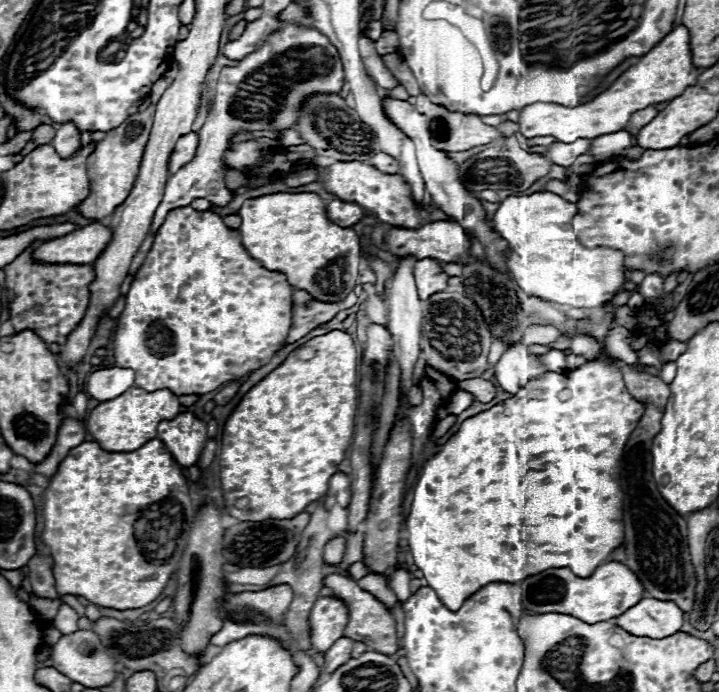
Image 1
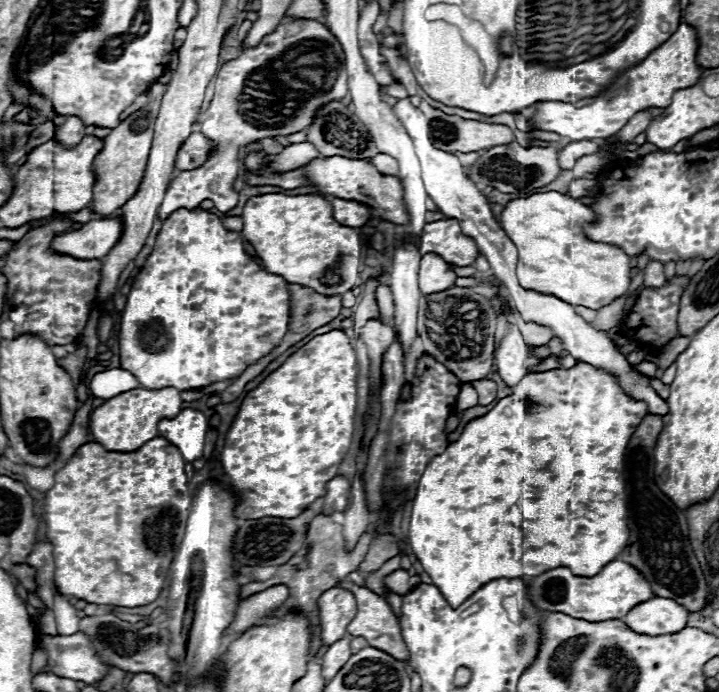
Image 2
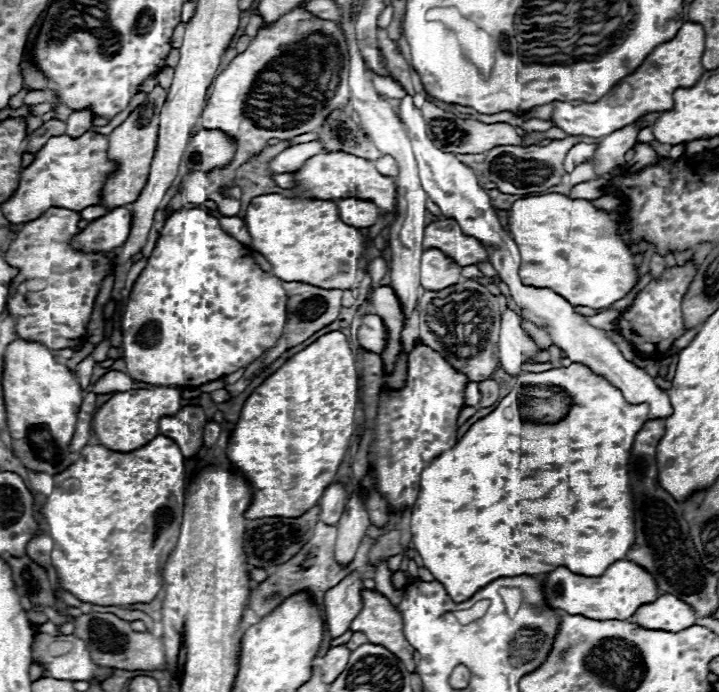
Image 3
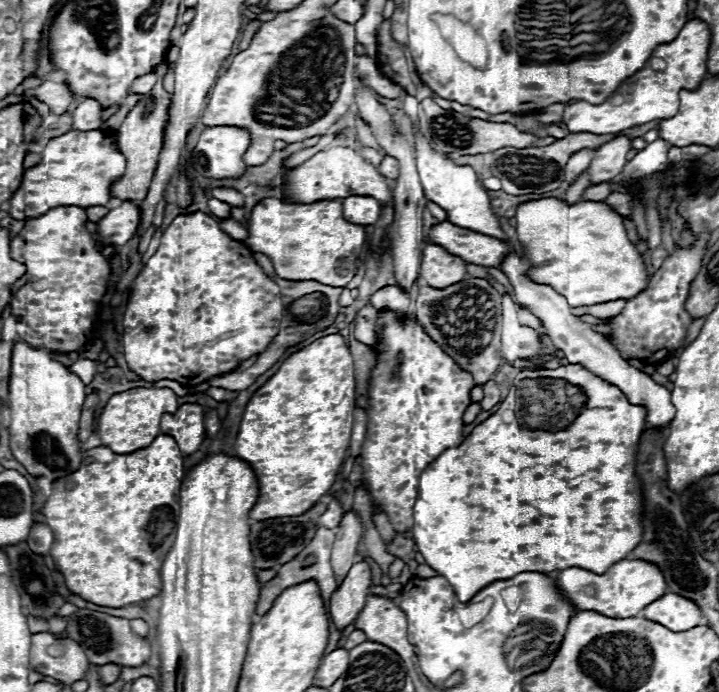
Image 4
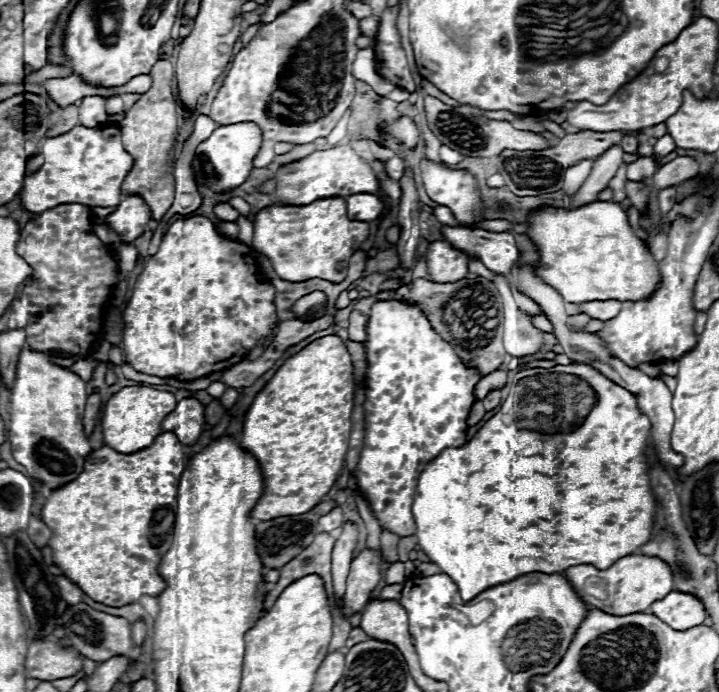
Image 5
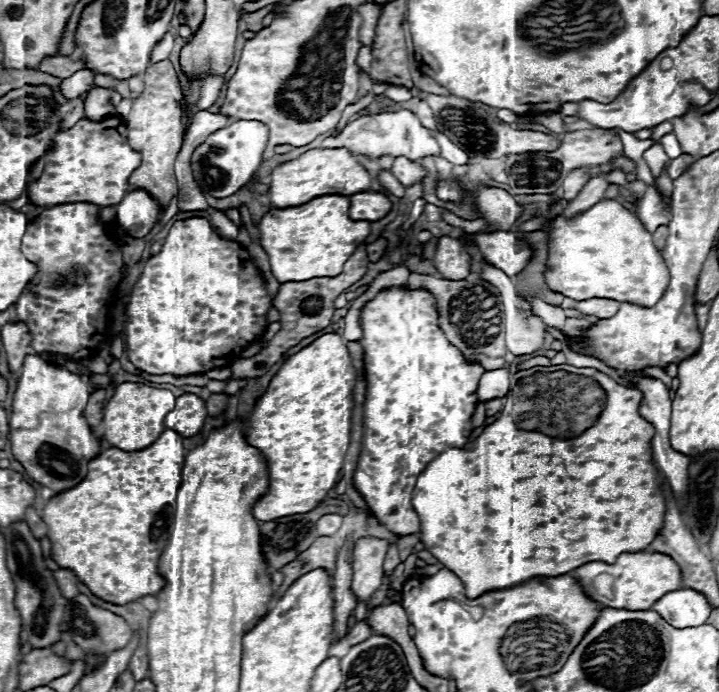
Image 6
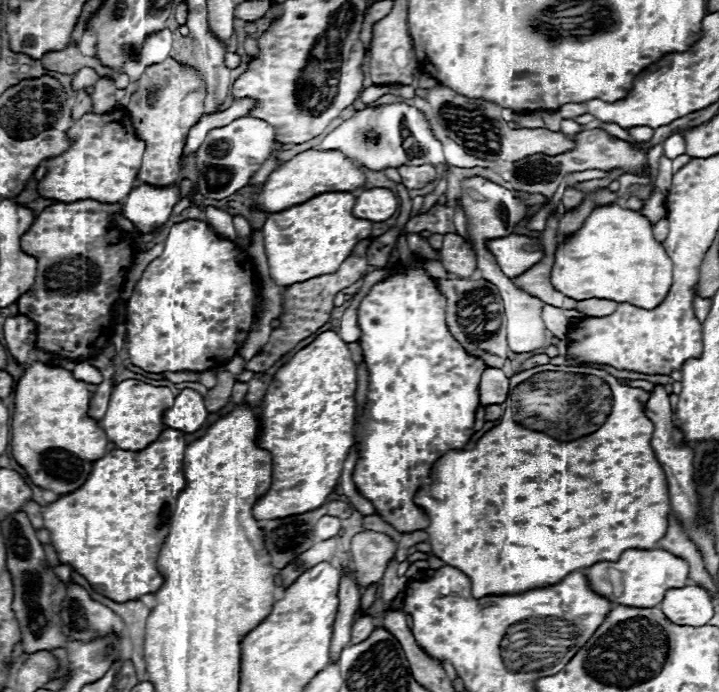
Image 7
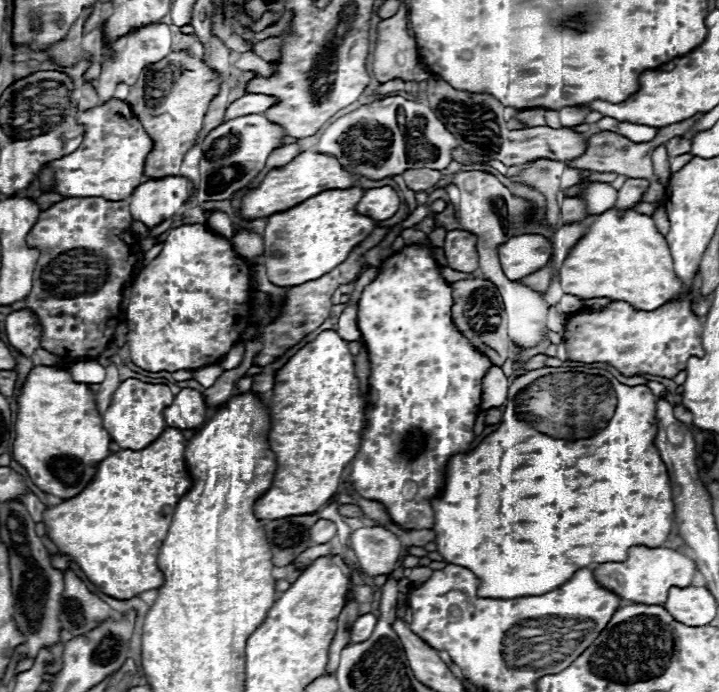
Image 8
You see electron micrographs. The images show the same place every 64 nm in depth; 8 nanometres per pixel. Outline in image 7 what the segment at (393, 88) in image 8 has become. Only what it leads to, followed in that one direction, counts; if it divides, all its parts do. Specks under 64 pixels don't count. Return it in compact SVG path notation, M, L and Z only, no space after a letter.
M390 84L390 85L373 85L365 90L363 90L362 94L360 95L361 100L365 104L370 104L376 101L381 96L389 93L392 88L400 86L399 84Z

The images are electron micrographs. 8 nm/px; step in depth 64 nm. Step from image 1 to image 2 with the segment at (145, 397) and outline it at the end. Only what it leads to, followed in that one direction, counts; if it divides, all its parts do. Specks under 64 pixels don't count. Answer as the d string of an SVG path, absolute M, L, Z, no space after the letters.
M134 388L122 392L102 406L98 406L90 414L90 432L98 444L112 452L134 452L148 440L158 436L158 422L162 418L172 418L182 410L182 398L176 388L160 388L160 390L144 390Z

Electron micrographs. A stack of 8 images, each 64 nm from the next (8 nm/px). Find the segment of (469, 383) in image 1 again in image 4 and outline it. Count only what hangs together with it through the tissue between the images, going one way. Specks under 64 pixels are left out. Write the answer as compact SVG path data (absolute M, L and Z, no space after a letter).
M488 380L488 382L484 384L484 398L480 400L482 410L490 410L490 408L494 408L500 400L502 400L502 398L500 398L500 390L498 390L496 382L494 382L494 380Z

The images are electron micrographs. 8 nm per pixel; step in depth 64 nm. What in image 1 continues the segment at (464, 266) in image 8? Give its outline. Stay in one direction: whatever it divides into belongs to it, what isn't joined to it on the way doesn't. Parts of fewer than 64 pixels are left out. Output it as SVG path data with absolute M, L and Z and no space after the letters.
M422 258L414 266L414 278L416 278L416 288L418 296L426 300L428 296L446 290L448 286L448 274L444 274L442 266L434 258Z

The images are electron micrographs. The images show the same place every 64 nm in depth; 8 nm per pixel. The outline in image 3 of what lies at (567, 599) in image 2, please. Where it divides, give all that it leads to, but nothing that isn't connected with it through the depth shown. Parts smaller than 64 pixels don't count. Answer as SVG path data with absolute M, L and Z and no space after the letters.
M628 560L610 564L602 576L582 576L570 572L568 568L556 568L544 576L544 592L552 608L596 620L628 620L642 604L654 602L660 596L654 576Z

